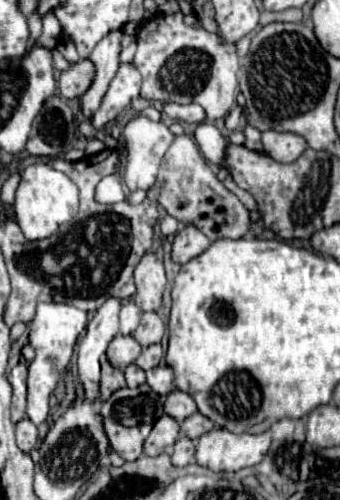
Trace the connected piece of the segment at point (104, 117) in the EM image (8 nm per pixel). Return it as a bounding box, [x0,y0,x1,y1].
[91,63,141,129]

